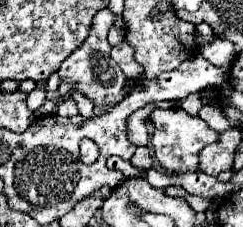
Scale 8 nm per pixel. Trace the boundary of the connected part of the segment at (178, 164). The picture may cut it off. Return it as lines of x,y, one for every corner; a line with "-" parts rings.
153,109
149,115
153,125
151,145
155,159
167,173
189,173
199,169
199,151
213,143
219,133
213,131
201,117
191,117
183,109

